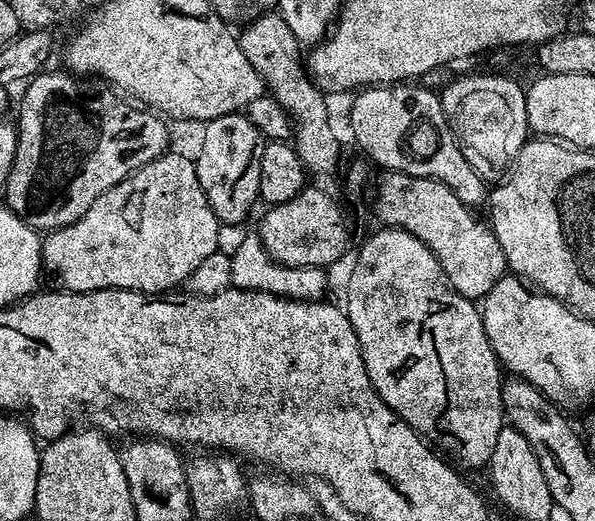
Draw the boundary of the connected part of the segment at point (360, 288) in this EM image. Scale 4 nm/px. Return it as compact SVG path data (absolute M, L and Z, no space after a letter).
M383 226L382 231L375 235L370 235L366 239L366 244L358 251L358 260L354 263L354 268L350 271L350 280L346 283L346 303L344 310L352 329L358 338L360 353L364 357L364 365L376 393L392 410L401 417L406 424L417 431L419 435L425 437L431 444L439 443L443 447L443 452L451 451L462 463L467 463L470 467L485 468L492 457L492 449L496 449L496 437L500 435L504 426L504 412L502 409L502 384L504 382L504 371L498 362L496 353L484 333L482 324L482 312L476 306L475 300L465 299L459 291L455 291L450 286L446 275L442 272L440 261L420 241L408 231L403 231L400 227Z

